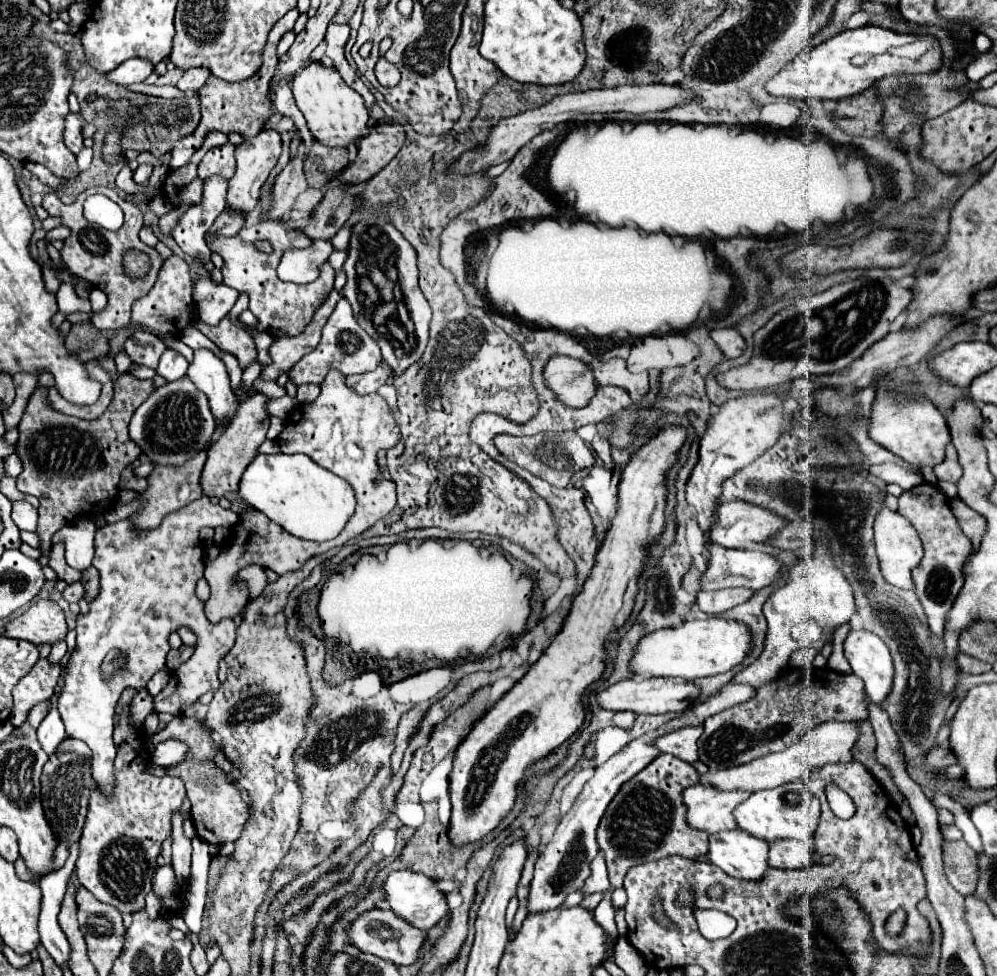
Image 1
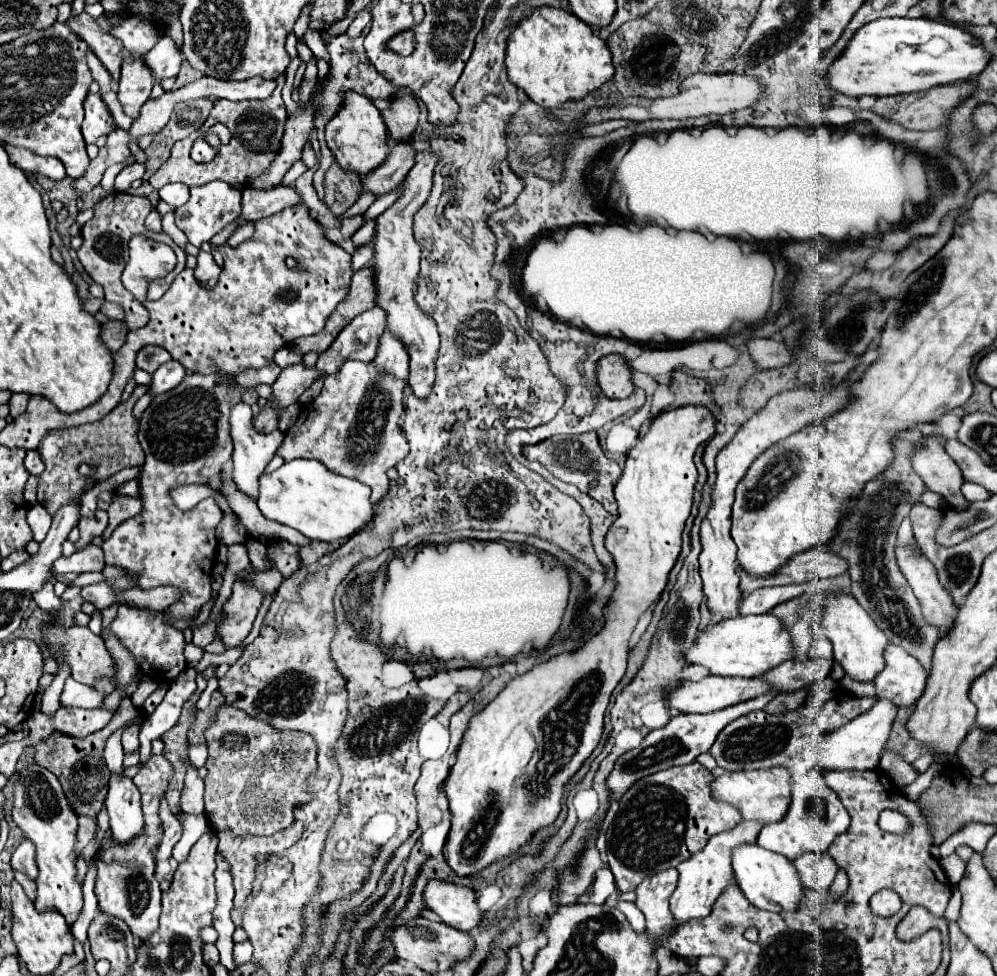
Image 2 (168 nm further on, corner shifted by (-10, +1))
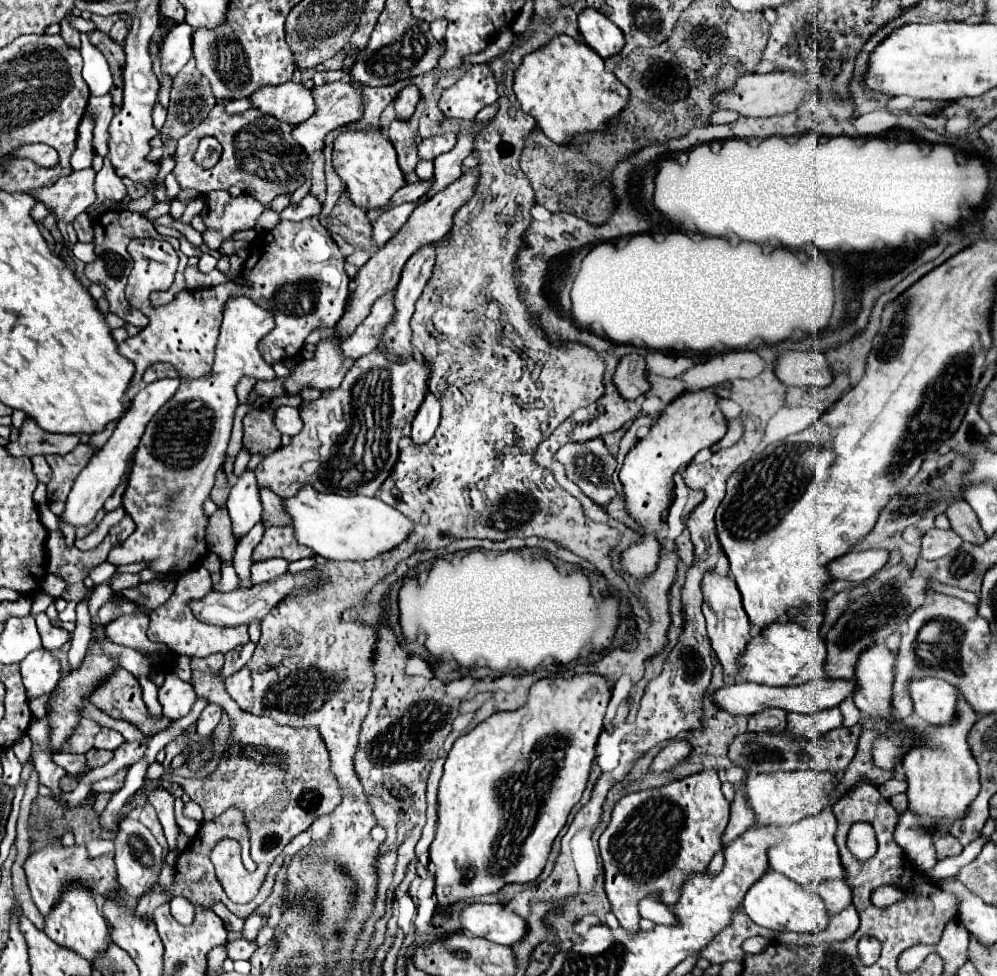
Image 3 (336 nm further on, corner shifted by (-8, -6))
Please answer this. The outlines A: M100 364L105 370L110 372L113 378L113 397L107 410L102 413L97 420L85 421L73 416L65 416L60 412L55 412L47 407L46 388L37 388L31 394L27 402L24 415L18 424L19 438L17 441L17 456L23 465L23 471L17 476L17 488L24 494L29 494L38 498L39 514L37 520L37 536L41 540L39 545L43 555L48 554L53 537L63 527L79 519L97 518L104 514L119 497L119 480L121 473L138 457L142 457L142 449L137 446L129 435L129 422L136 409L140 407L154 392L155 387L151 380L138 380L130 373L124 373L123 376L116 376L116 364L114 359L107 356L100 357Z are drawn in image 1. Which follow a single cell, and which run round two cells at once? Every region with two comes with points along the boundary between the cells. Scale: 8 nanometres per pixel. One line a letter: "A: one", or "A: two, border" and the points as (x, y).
A: one

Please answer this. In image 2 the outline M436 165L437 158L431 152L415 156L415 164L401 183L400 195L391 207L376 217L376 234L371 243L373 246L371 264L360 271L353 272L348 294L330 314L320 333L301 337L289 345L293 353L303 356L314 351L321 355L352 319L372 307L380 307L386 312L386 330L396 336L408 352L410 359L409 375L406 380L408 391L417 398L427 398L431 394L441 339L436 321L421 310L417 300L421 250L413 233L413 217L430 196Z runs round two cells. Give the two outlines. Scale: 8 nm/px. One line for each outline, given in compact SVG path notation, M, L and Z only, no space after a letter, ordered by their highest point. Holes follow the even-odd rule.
M431 152L415 156L415 164L401 183L400 195L386 211L376 217L376 234L371 267L375 275L375 306L386 312L386 330L396 336L409 355L407 389L417 398L427 398L435 381L435 363L439 357L440 332L431 315L421 310L417 300L421 250L413 233L414 214L430 196L437 158Z
M371 265L353 272L349 291L346 297L334 312L330 314L324 329L313 336L301 337L293 341L289 348L297 355L306 355L314 351L321 355L328 349L328 346L335 341L343 327L360 315L363 311L368 311L375 307L376 287L375 275Z

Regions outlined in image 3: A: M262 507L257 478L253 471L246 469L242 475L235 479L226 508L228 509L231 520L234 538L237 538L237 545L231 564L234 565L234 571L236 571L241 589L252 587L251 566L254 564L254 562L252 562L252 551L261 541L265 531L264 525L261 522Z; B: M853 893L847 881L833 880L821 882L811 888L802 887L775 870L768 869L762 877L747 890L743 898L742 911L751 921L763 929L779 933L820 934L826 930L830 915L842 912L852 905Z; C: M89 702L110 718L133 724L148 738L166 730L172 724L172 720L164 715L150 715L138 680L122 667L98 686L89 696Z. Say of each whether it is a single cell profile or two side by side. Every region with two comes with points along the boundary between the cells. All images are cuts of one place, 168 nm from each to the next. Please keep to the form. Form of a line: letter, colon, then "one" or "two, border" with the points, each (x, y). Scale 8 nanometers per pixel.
A: two, border (260, 522), (248, 532), (237, 541)
B: two, border (809, 888), (818, 894), (829, 915)
C: one

